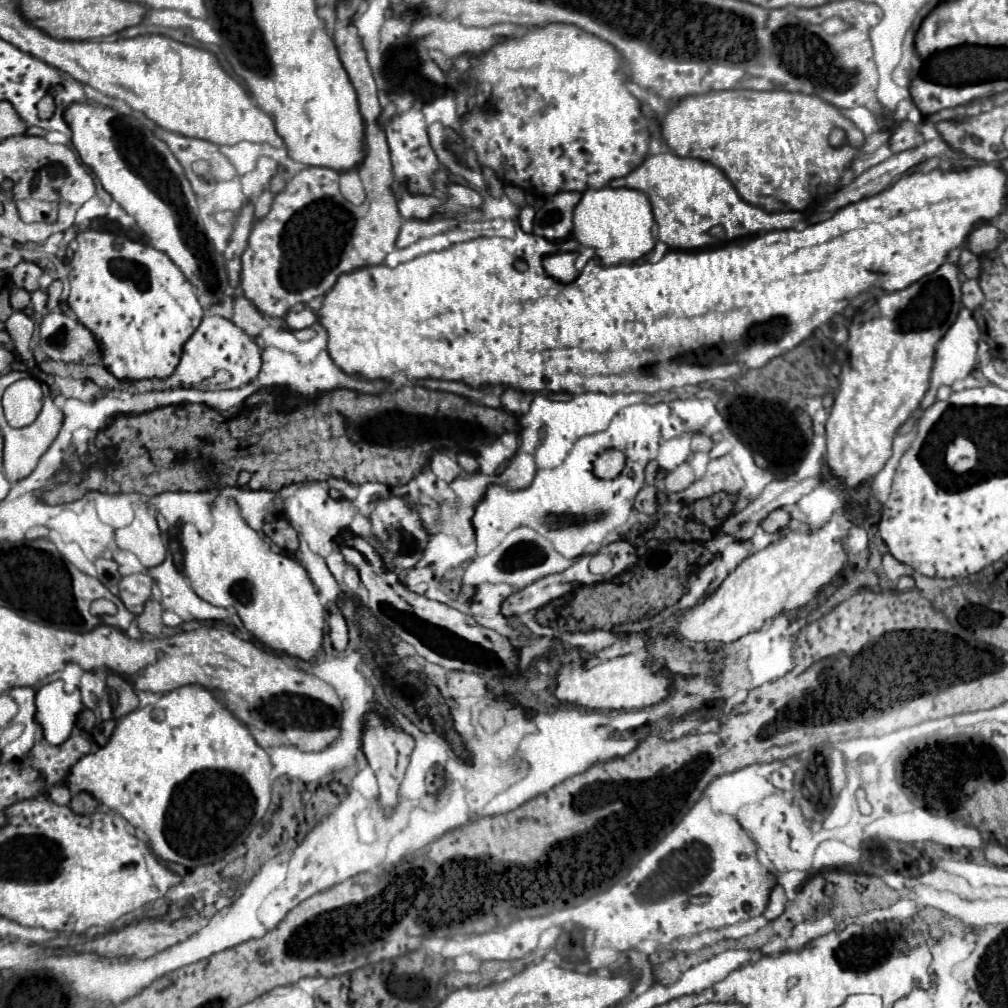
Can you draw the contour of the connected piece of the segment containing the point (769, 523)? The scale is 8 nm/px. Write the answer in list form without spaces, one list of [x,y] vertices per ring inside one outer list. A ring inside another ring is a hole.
[[[780,508],[780,510],[770,512],[770,514],[764,518],[762,528],[764,528],[766,532],[778,532],[778,530],[786,528],[786,526],[788,526],[788,522],[790,522],[790,514],[788,514],[788,512],[784,512],[784,510]]]

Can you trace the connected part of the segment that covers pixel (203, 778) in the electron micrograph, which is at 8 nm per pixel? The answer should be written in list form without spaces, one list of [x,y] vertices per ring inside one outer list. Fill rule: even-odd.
[[[190,684],[166,692],[156,704],[136,708],[120,718],[110,742],[76,762],[68,776],[68,788],[72,794],[82,790],[94,794],[110,810],[122,814],[134,828],[144,830],[162,860],[196,868],[224,858],[264,818],[270,806],[270,772],[272,760],[268,750],[224,706],[220,694]]]

